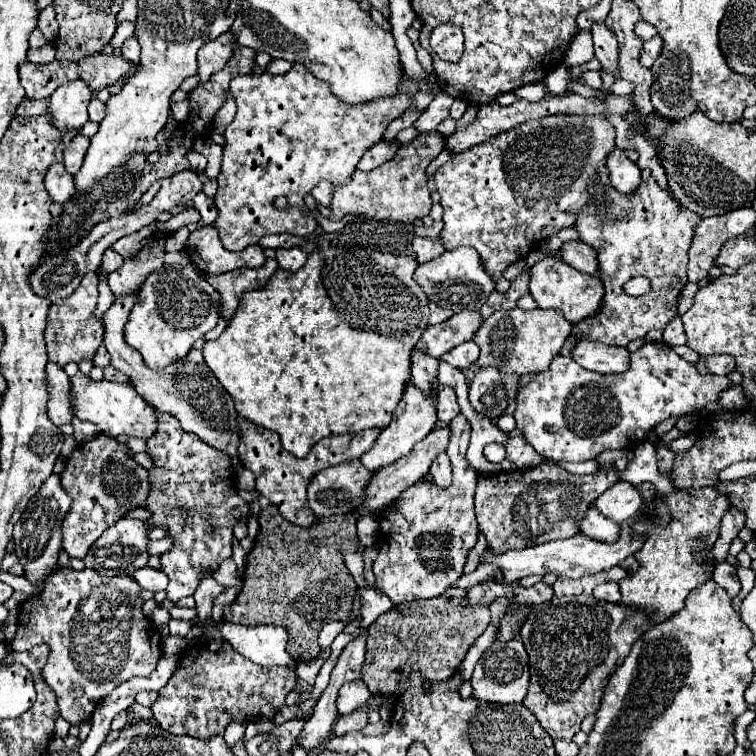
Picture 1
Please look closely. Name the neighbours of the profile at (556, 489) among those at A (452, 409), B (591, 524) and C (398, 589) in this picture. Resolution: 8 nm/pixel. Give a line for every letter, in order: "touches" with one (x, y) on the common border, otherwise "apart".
A: apart
B: touches (582, 517)
C: touches (473, 503)

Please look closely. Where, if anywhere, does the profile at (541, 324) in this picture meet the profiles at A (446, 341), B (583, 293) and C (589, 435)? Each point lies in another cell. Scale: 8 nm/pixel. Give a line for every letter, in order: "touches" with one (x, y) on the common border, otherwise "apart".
A: touches (478, 329)
B: touches (559, 310)
C: touches (549, 365)

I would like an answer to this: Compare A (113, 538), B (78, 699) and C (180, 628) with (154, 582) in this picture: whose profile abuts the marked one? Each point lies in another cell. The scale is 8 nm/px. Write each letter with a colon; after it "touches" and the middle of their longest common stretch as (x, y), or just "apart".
A: touches (138, 568)
B: touches (136, 582)
C: apart

